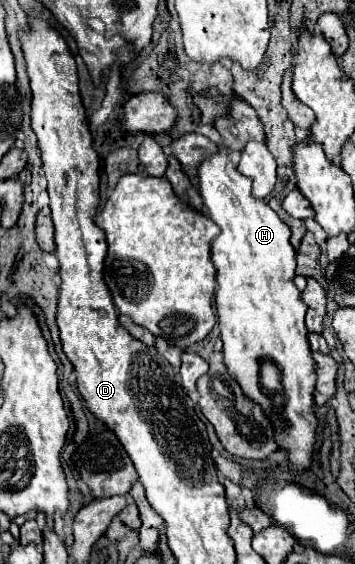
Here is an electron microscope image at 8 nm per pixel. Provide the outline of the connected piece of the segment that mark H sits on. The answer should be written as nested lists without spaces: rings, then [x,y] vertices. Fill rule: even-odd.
[[[219,147],[217,153],[205,157],[201,161],[201,165],[197,167],[197,179],[199,179],[199,185],[197,185],[197,191],[203,199],[203,205],[207,209],[207,217],[211,221],[215,221],[219,227],[221,227],[221,235],[213,241],[213,247],[211,247],[211,259],[213,259],[213,265],[217,267],[217,283],[219,283],[219,289],[217,289],[217,295],[215,295],[215,303],[217,303],[217,313],[219,313],[219,329],[221,329],[221,339],[223,339],[223,363],[227,367],[227,371],[239,381],[243,393],[253,399],[255,403],[259,403],[263,407],[265,413],[269,413],[273,425],[275,425],[275,439],[279,443],[281,449],[287,449],[289,451],[289,463],[291,463],[291,471],[293,473],[301,473],[303,469],[307,469],[311,465],[311,453],[313,453],[313,443],[315,443],[315,429],[317,429],[317,417],[313,413],[313,391],[315,391],[315,361],[311,357],[311,349],[309,349],[309,343],[307,343],[307,327],[305,327],[305,311],[307,311],[307,305],[301,301],[301,293],[297,291],[295,283],[293,283],[293,277],[295,277],[295,249],[293,245],[289,243],[289,225],[283,223],[279,219],[279,215],[261,199],[253,197],[253,179],[251,177],[245,177],[243,173],[237,171],[237,167],[233,165],[231,157],[229,157],[229,149],[225,147]],[[263,359],[267,361],[273,361],[277,367],[279,367],[279,373],[281,373],[281,385],[283,385],[283,391],[285,391],[285,397],[283,401],[273,401],[269,395],[263,393],[263,387],[261,387],[261,365],[263,365]]]

